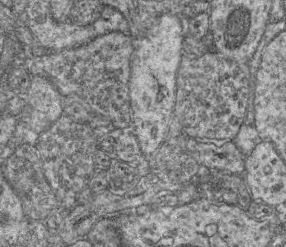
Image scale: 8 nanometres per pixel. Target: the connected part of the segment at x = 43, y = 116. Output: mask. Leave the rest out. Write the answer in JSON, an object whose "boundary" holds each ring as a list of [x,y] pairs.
{"boundary":[[[32,75],[23,99],[25,106],[17,118],[26,121],[29,126],[23,143],[35,146],[39,134],[63,115],[63,97],[50,81],[39,75]]]}

